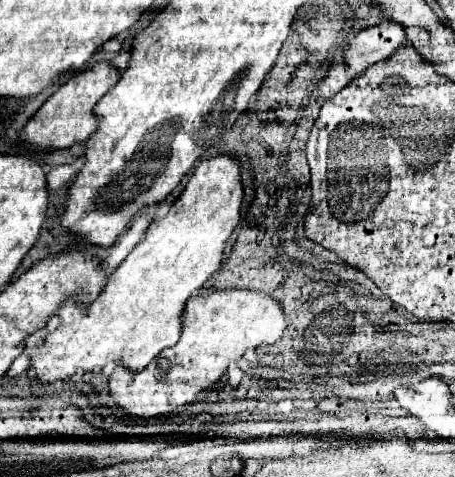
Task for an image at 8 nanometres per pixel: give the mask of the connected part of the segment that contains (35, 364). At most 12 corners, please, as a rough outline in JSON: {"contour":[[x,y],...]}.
{"contour":[[201,161],[89,309],[25,343],[39,383],[139,373],[241,219],[239,163]]}

